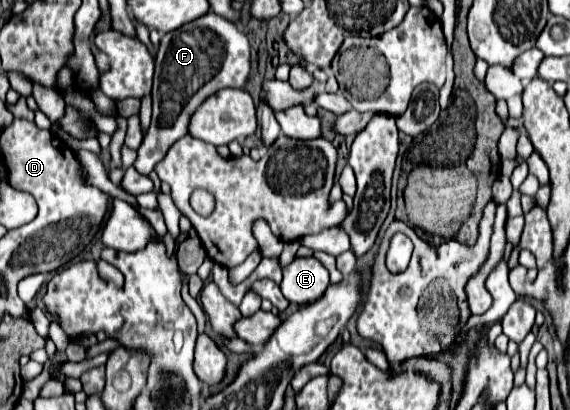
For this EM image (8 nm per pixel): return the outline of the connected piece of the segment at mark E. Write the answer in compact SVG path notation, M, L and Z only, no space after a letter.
M300 257L284 267L280 289L290 303L310 305L310 301L318 301L318 297L326 293L328 285L328 269L316 257Z

